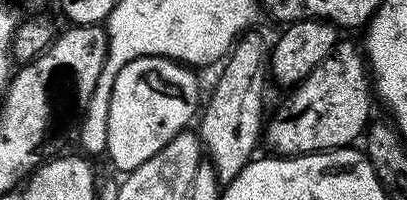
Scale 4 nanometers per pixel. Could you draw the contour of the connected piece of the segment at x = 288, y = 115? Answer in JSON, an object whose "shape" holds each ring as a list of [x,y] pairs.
{"shape":[[[338,41],[337,47],[308,74],[297,86],[292,87],[289,99],[273,114],[273,119],[263,126],[263,138],[274,146],[281,156],[298,154],[319,154],[323,150],[340,150],[354,145],[353,142],[366,133],[370,125],[369,94],[371,98],[371,75],[367,69],[367,59],[362,47],[353,42]]]}

